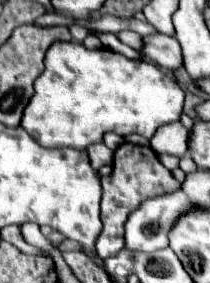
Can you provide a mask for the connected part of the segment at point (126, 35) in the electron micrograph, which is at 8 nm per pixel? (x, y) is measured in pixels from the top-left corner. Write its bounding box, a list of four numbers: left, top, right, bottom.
[118,30,144,52]

